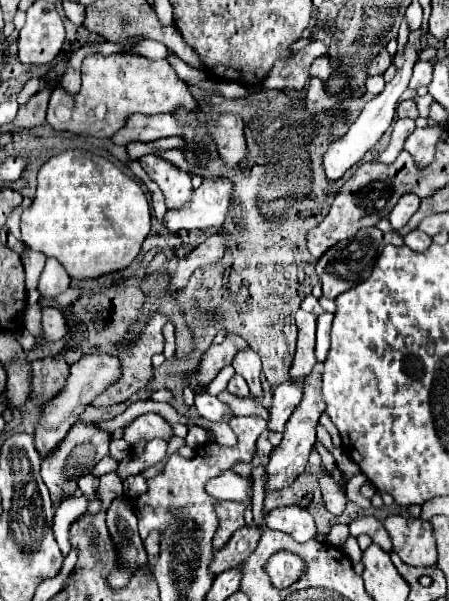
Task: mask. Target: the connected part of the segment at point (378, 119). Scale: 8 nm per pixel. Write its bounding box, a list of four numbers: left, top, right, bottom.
[323,44,417,184]

